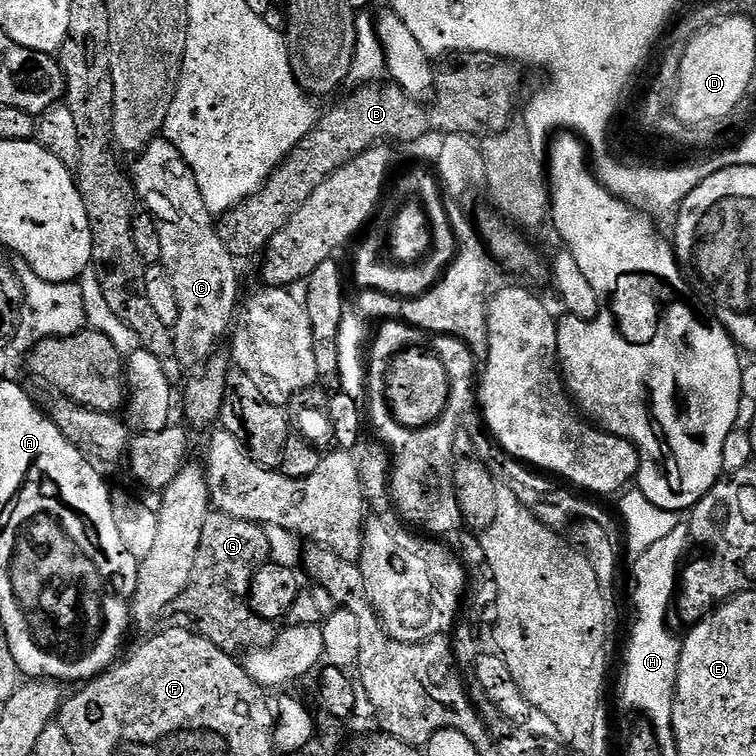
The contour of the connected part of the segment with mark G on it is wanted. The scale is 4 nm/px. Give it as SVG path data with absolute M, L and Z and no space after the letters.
M209 511L206 526L202 526L202 542L194 558L192 577L186 590L170 602L167 623L206 638L229 654L270 647L276 640L277 625L256 616L250 603L253 576L269 560L268 542L261 525L227 516L225 512Z

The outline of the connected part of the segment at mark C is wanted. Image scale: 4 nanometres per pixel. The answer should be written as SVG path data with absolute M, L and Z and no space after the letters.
M157 138L151 140L149 144L145 144L139 155L135 157L135 160L136 169L131 169L130 176L134 181L136 195L138 197L139 203L143 205L143 207L145 204L145 206L148 207L150 211L152 211L153 218L156 219L158 223L160 223L160 225L158 225L156 228L157 234L160 235L160 256L162 258L160 260L162 261L163 266L171 267L172 274L167 277L167 280L173 288L173 293L176 295L178 306L178 318L174 327L174 331L172 333L174 346L176 347L176 358L179 360L179 362L181 362L185 369L190 370L190 368L194 367L195 364L197 364L197 366L203 366L207 364L208 361L212 359L217 349L219 349L216 347L219 346L220 339L222 339L224 335L225 339L225 337L229 335L230 329L233 327L234 317L238 312L238 300L236 304L237 261L228 252L228 247L222 242L222 238L218 238L213 213L208 212L206 203L203 202L202 194L199 193L198 182L195 181L195 176L191 172L190 166L183 160L182 154L179 153L178 149L176 149L175 146L172 145L167 138Z

